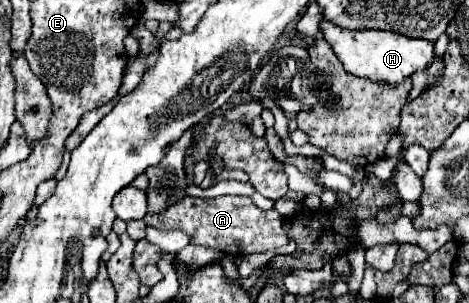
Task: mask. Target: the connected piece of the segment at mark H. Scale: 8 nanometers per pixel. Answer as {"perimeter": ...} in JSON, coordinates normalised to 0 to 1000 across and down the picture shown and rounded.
{"perimeter":[[[684,73],[684,106],[714,165],[719,191],[736,218],[740,238],[753,238],[761,251],[783,251],[791,264],[817,264],[829,277],[851,277],[855,264],[872,257],[881,238],[910,231],[915,211],[928,198],[928,139],[902,132],[902,125],[868,125],[846,106],[821,106],[821,99],[770,99],[748,106],[731,92],[714,92],[710,79]]]}

